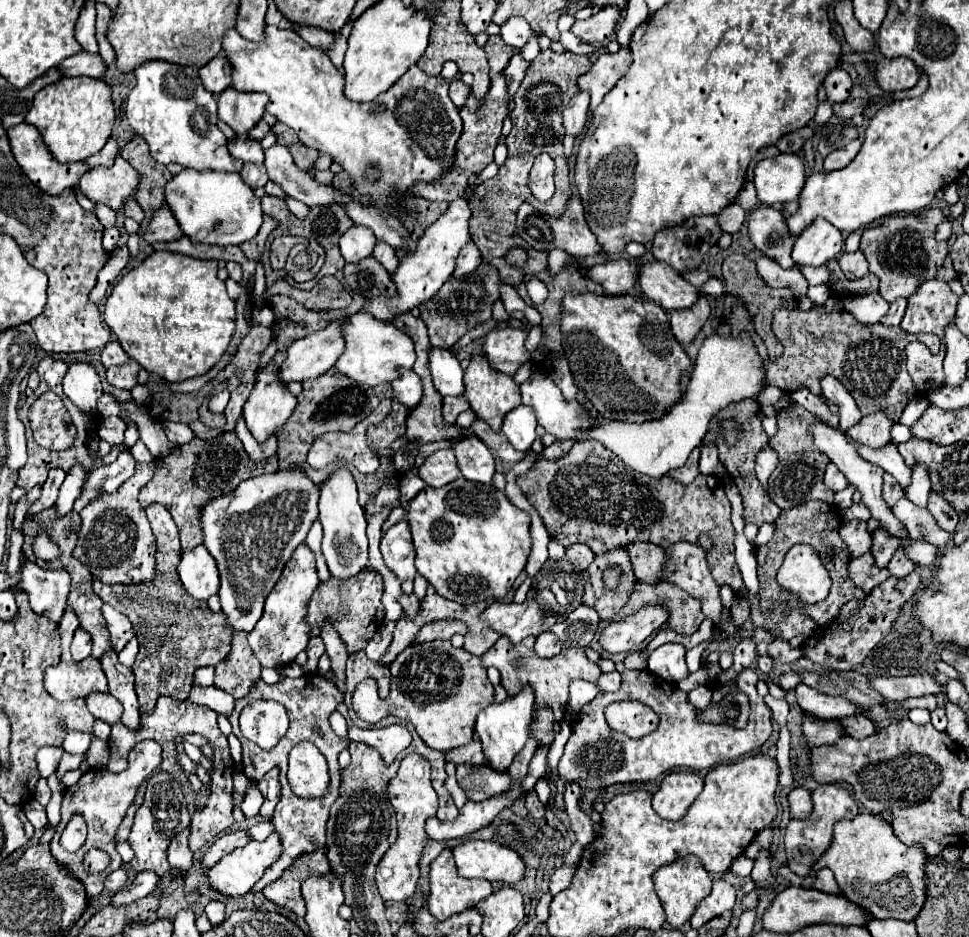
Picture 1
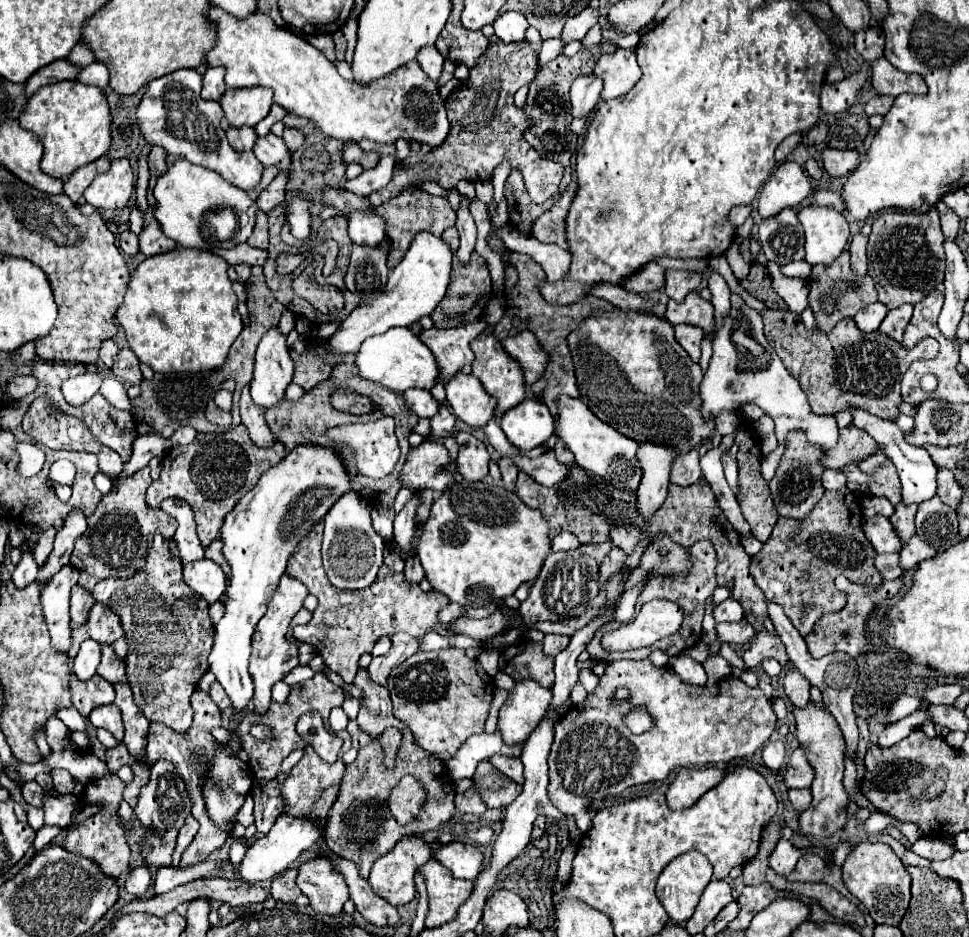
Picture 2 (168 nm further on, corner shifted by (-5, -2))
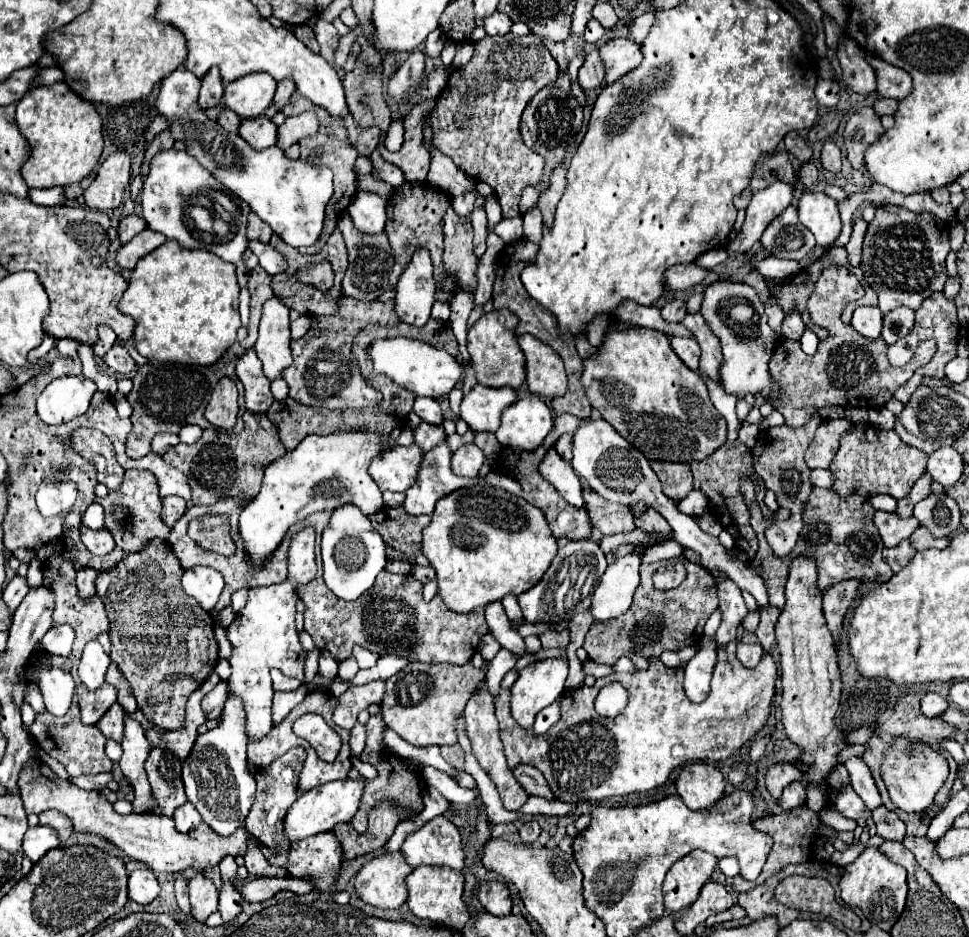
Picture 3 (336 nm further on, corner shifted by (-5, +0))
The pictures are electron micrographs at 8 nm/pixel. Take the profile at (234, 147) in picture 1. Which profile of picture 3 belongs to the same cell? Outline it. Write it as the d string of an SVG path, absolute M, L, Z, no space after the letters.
M224 108L224 110L218 114L216 122L218 122L226 132L236 132L236 130L238 130L238 124L240 124L240 118L238 118L238 114L234 114L230 108Z

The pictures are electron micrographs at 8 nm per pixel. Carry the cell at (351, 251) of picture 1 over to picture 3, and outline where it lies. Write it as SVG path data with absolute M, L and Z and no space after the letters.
M358 190L356 196L352 198L348 212L360 232L366 234L378 234L384 230L386 224L386 202L374 192Z

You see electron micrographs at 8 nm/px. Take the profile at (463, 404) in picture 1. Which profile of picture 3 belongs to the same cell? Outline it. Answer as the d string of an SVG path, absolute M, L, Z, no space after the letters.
M420 422L412 430L412 434L414 434L414 444L418 444L422 452L432 450L432 446L438 446L442 442L442 438L446 438L442 426L430 426L426 422Z

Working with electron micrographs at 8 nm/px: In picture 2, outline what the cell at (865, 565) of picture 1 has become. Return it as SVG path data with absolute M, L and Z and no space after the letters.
M878 554L874 566L880 572L882 580L894 580L904 574L904 570L898 566L898 554Z

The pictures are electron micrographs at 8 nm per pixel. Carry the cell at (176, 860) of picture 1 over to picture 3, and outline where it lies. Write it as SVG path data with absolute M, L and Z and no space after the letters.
M186 802L184 806L178 806L178 810L174 812L174 820L176 820L176 828L178 828L180 832L192 830L194 826L198 826L198 824L202 822L198 810L196 810L190 802Z

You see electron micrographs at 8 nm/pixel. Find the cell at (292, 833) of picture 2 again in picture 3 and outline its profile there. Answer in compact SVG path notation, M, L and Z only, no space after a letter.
M344 778L344 780L334 780L328 784L322 784L314 790L304 792L288 810L286 820L284 820L284 832L288 836L290 842L294 840L302 840L308 836L316 836L320 832L328 832L332 830L336 824L340 822L350 822L360 806L360 798L364 792L366 782L362 778L352 780L352 778Z

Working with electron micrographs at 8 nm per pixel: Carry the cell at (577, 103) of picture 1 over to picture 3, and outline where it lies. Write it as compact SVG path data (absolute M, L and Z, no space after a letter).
M592 50L586 56L586 62L578 70L578 80L584 90L592 90L594 86L600 86L604 82L604 68L602 68L602 58L598 56L598 50Z

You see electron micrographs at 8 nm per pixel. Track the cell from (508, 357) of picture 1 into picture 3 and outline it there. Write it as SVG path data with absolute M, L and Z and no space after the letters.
M526 334L518 338L518 344L526 356L526 384L534 396L552 400L566 394L566 372L562 358L534 336Z

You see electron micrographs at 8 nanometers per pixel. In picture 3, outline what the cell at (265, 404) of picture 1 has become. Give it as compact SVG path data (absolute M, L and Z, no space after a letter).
M278 298L264 302L260 336L256 340L256 354L264 364L264 376L268 380L280 378L282 370L292 364L290 354L290 308Z

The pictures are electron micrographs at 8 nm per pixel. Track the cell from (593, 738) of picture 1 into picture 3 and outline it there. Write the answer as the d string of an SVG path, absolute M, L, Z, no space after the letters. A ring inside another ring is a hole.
M768 652L762 656L762 660L760 660L754 668L746 668L746 666L742 666L738 660L732 660L732 662L718 662L718 664L714 666L712 692L710 692L710 696L708 696L702 704L692 704L692 702L686 698L686 694L684 694L682 670L670 670L670 668L666 668L658 658L652 658L648 670L638 670L636 674L612 674L612 676L608 676L608 678L598 678L596 684L594 684L592 688L588 688L588 686L578 686L578 688L574 688L574 690L564 692L564 694L560 696L560 720L558 720L554 726L550 726L550 730L548 730L546 734L538 734L538 736L534 734L532 728L522 728L522 726L518 726L518 724L514 722L514 718L512 718L512 714L510 714L510 690L508 690L508 688L500 688L500 692L498 692L496 700L494 700L494 702L496 702L494 706L496 706L496 718L498 718L498 722L500 722L500 740L502 740L502 744L504 744L504 754L506 754L506 760L508 760L510 770L512 770L514 766L518 766L518 764L530 764L530 766L538 768L538 770L544 774L544 778L548 780L548 784L550 784L550 788L552 788L552 792L556 794L558 800L564 800L564 802L584 802L584 800L602 800L602 798L606 798L606 796L626 796L626 794L634 794L634 792L650 792L650 790L662 786L662 784L670 778L672 770L678 768L678 766L684 764L684 762L704 762L704 760L714 760L714 762L718 762L718 760L726 760L728 756L736 754L738 748L744 746L744 744L766 724L766 720L768 720L768 716L770 716L770 704L772 704L772 698L774 698L774 684L776 684L776 678L778 678L778 666L776 666L772 654L768 654ZM610 682L620 682L620 684L628 690L630 700L628 700L626 708L624 708L618 716L614 716L614 718L604 718L604 716L600 716L600 714L594 710L594 700L596 700L598 692L600 692L606 684L610 684Z

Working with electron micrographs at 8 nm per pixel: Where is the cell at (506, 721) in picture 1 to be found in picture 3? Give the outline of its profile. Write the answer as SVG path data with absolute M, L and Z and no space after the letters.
M548 658L520 670L512 686L512 716L528 728L536 714L550 706L562 692L568 678L568 662L564 658Z

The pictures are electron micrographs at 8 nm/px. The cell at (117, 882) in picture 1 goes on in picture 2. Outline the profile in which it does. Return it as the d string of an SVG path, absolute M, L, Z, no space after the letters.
M138 866L138 868L132 868L132 870L130 870L130 874L128 874L124 886L126 886L126 890L128 890L130 894L142 896L142 894L146 892L150 880L152 880L152 876L148 874L148 868Z

